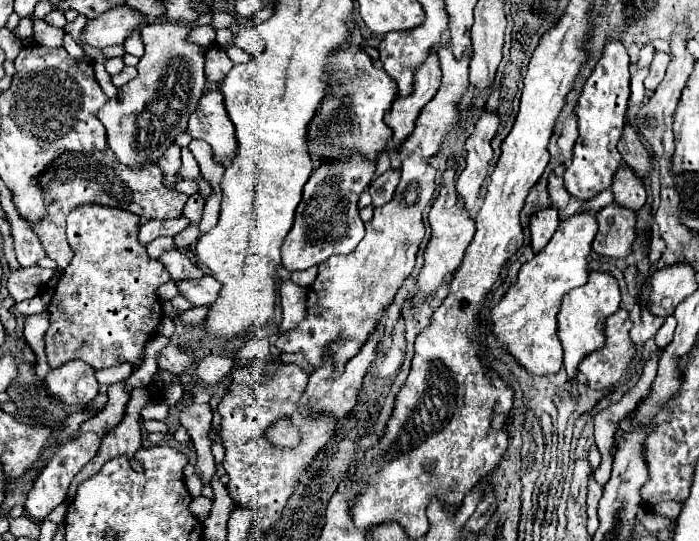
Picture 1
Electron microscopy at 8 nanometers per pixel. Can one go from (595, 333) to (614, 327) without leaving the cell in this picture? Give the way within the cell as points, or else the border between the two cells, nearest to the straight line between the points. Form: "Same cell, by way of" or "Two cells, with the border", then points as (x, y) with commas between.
Two cells, with the border (578, 369), (579, 362), (584, 360), (585, 356), (595, 353), (605, 345), (606, 319), (611, 314), (617, 312), (617, 310), (620, 310), (620, 308)

